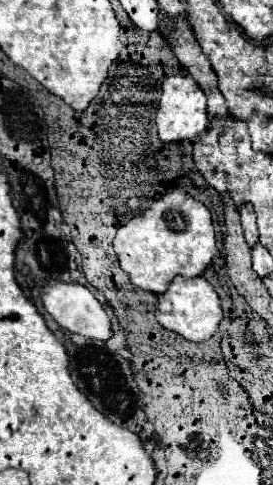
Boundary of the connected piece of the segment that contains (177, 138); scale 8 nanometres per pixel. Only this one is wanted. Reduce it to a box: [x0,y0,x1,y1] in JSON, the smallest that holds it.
[157,76,209,142]

